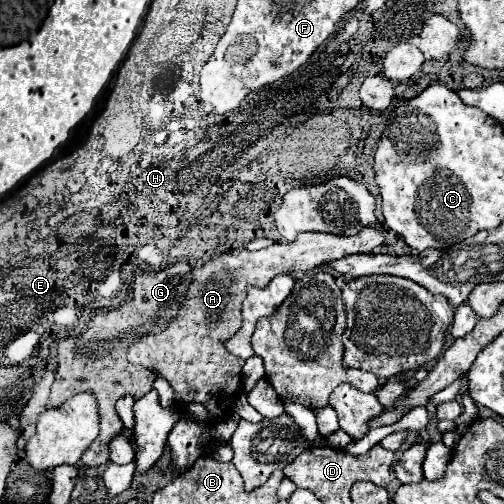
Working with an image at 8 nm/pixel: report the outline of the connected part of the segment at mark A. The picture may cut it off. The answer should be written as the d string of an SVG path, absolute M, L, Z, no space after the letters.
M364 228L356 236L304 232L294 242L272 244L258 252L232 250L228 254L212 256L208 262L192 270L192 284L188 284L186 298L166 330L136 338L128 348L128 360L132 364L142 364L144 368L154 368L174 388L174 402L178 406L202 404L210 412L210 422L216 424L232 414L232 404L242 388L244 360L232 356L224 348L224 342L240 330L240 308L248 284L254 288L266 288L278 274L306 272L350 254L370 254L382 242L384 236L376 228Z

